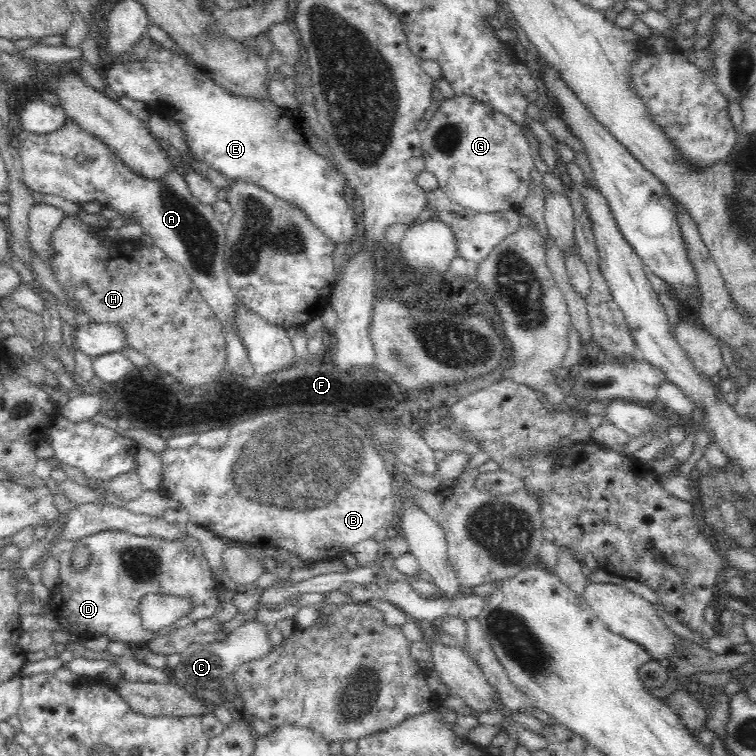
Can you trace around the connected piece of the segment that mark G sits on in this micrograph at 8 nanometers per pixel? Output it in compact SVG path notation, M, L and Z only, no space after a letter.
M455 95L444 99L426 125L426 130L421 132L425 170L436 177L439 189L443 190L450 200L474 212L486 213L508 211L528 196L530 173L535 166L534 154L520 126L504 114L473 97Z

